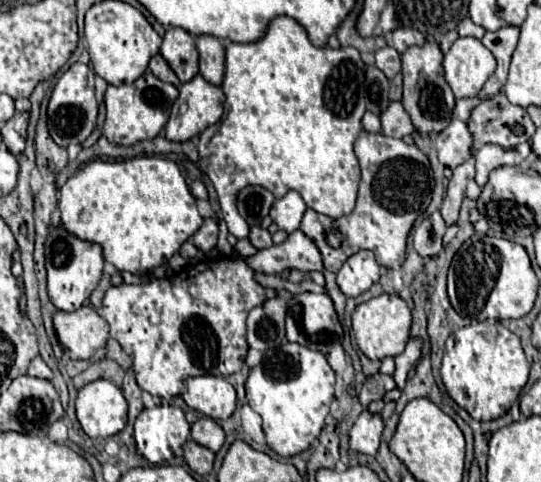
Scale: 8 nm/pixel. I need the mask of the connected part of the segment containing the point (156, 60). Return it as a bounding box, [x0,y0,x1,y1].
[149,53,181,87]

